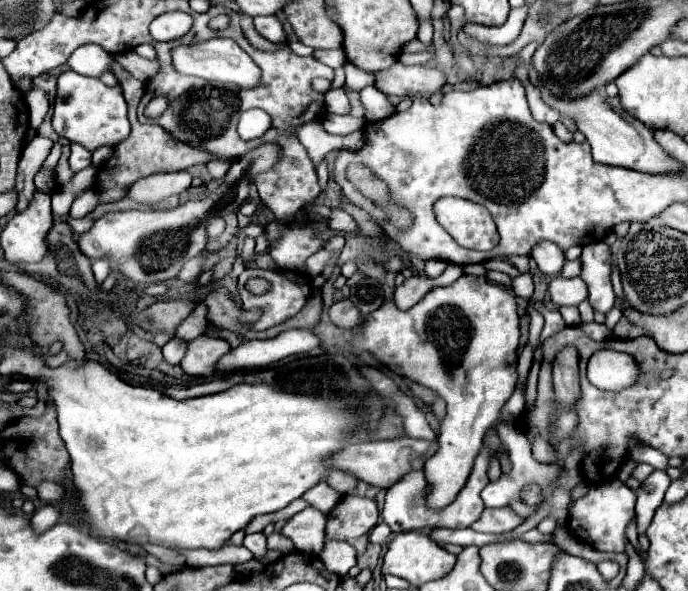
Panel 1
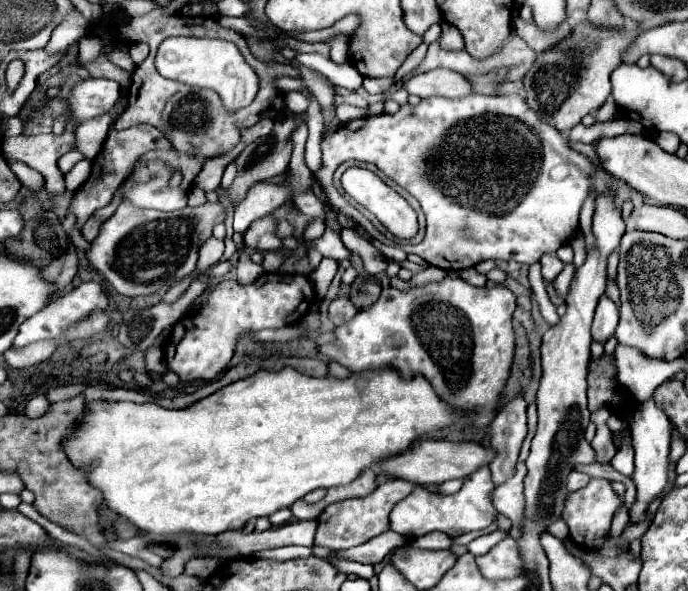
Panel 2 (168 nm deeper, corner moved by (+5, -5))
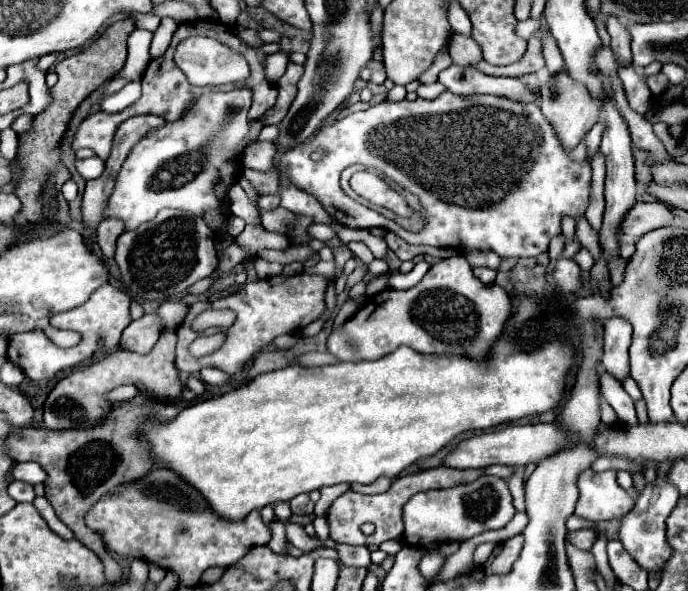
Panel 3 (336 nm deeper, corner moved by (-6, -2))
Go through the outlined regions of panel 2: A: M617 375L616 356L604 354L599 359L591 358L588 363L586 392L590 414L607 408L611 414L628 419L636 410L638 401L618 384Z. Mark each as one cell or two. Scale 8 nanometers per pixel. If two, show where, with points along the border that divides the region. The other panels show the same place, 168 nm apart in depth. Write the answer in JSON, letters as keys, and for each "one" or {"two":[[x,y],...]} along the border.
{"A":"one"}

